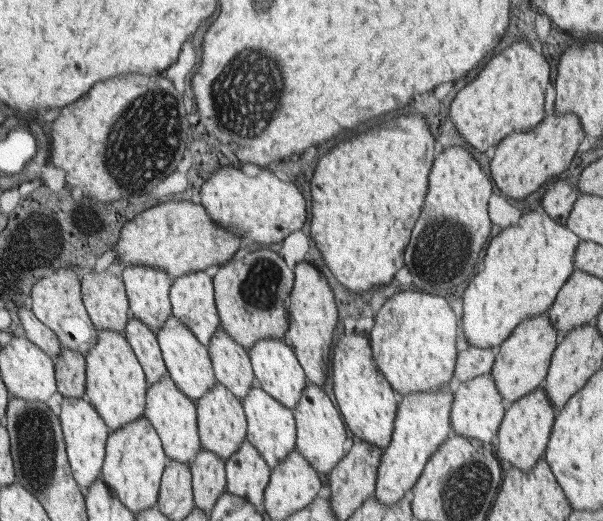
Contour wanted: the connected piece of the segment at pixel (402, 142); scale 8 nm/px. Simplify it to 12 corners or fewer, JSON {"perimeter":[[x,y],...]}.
{"perimeter":[[424,114],[318,160],[310,235],[349,291],[404,266],[436,141]]}

